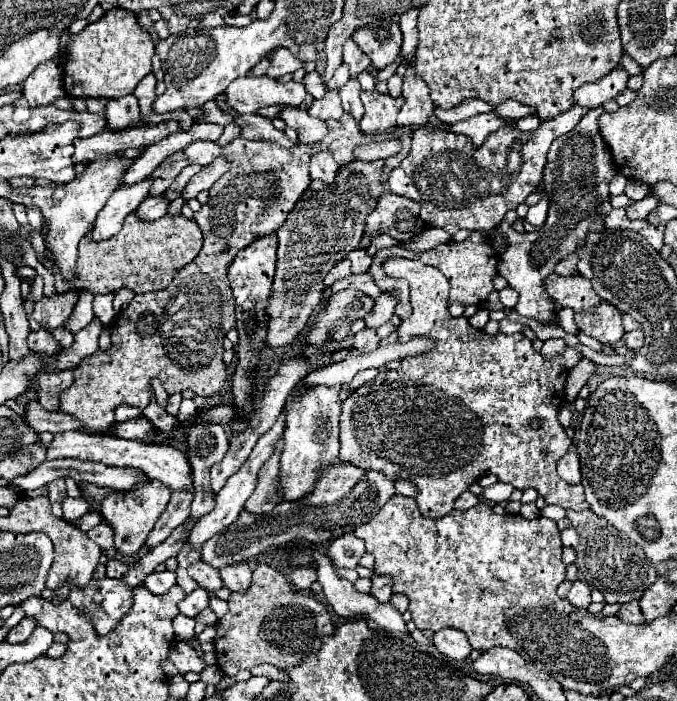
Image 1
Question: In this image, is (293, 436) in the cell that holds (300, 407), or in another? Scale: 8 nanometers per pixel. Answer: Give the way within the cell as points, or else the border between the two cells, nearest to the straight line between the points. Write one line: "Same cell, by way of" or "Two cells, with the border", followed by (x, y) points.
Same cell, by way of (293, 426)

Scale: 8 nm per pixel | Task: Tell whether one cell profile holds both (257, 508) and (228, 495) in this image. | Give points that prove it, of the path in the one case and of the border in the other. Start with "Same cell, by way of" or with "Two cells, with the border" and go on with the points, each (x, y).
Two cells, with the border (244, 510), (246, 501), (256, 488), (260, 467), (270, 458), (274, 445), (282, 439)

